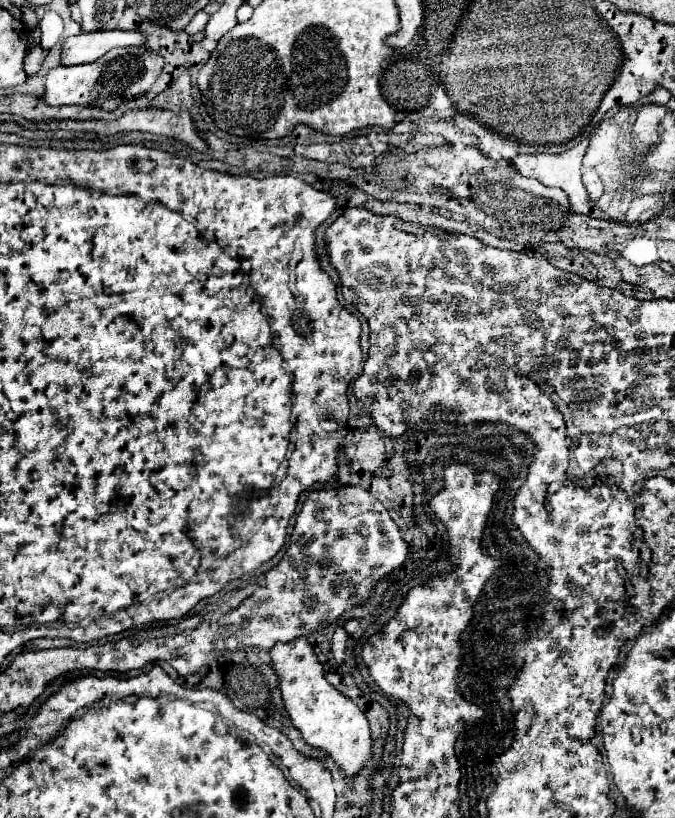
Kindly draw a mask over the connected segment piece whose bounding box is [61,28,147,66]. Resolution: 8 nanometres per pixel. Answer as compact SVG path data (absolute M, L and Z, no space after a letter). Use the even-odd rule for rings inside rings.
M99 30L99 32L81 32L77 36L69 36L63 42L63 54L61 60L67 66L73 64L87 64L103 54L107 54L111 48L129 48L129 46L143 46L147 36L139 30Z

